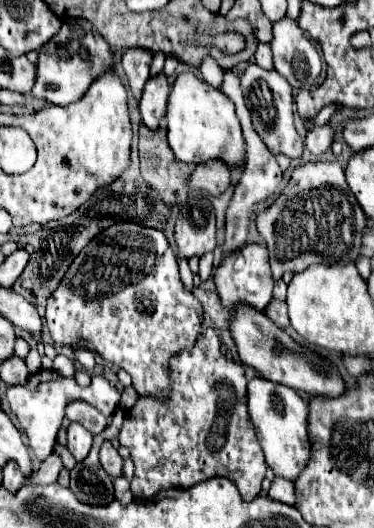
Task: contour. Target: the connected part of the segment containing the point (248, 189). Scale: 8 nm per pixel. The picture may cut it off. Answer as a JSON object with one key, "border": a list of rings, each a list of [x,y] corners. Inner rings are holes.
{"border":[[[224,71],[224,85],[222,91],[230,97],[230,101],[236,105],[236,115],[242,123],[242,131],[244,131],[244,139],[246,139],[246,169],[240,177],[240,183],[234,189],[228,213],[226,213],[226,239],[224,239],[224,255],[238,251],[240,247],[244,247],[246,241],[246,233],[248,233],[248,225],[250,225],[250,211],[256,203],[268,199],[274,195],[274,191],[278,189],[278,185],[282,183],[282,169],[276,163],[274,155],[268,155],[268,149],[264,149],[264,143],[260,143],[260,137],[256,135],[256,131],[252,131],[252,121],[248,115],[248,109],[244,105],[244,95],[240,89],[240,81],[234,73]]]}

